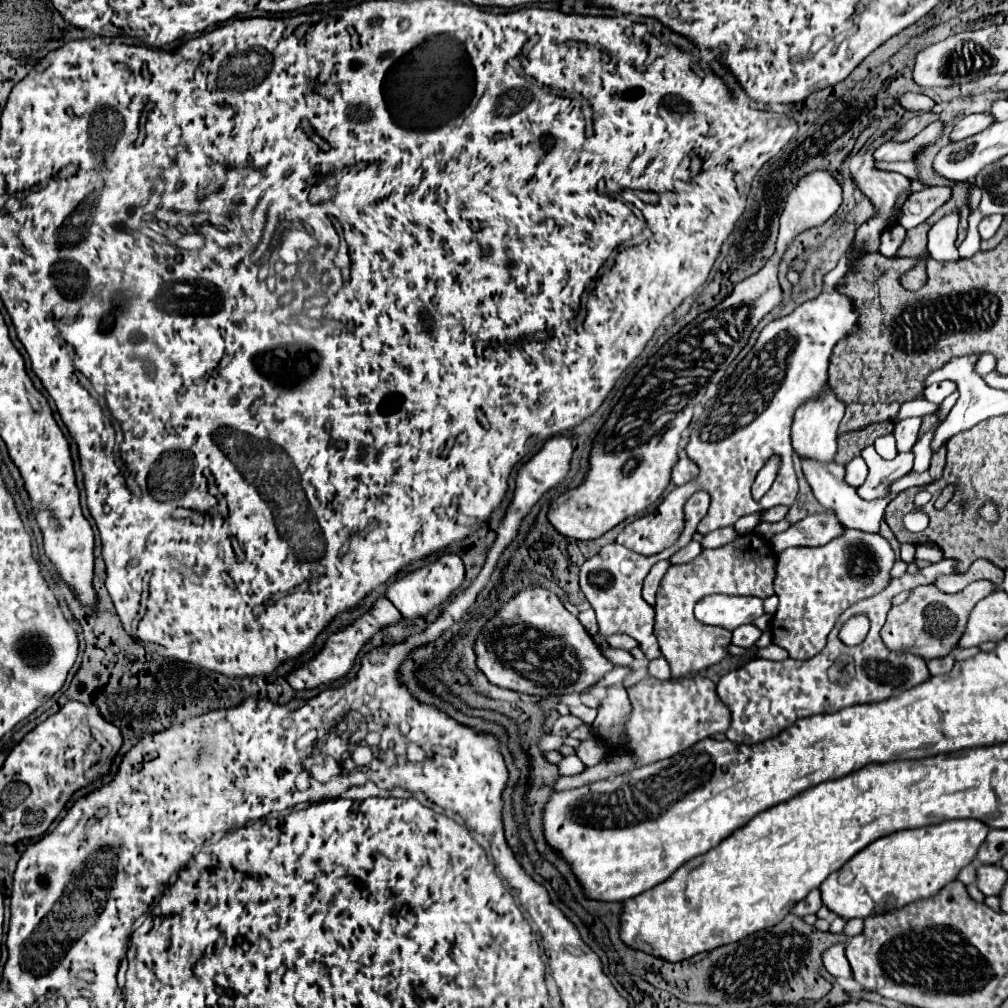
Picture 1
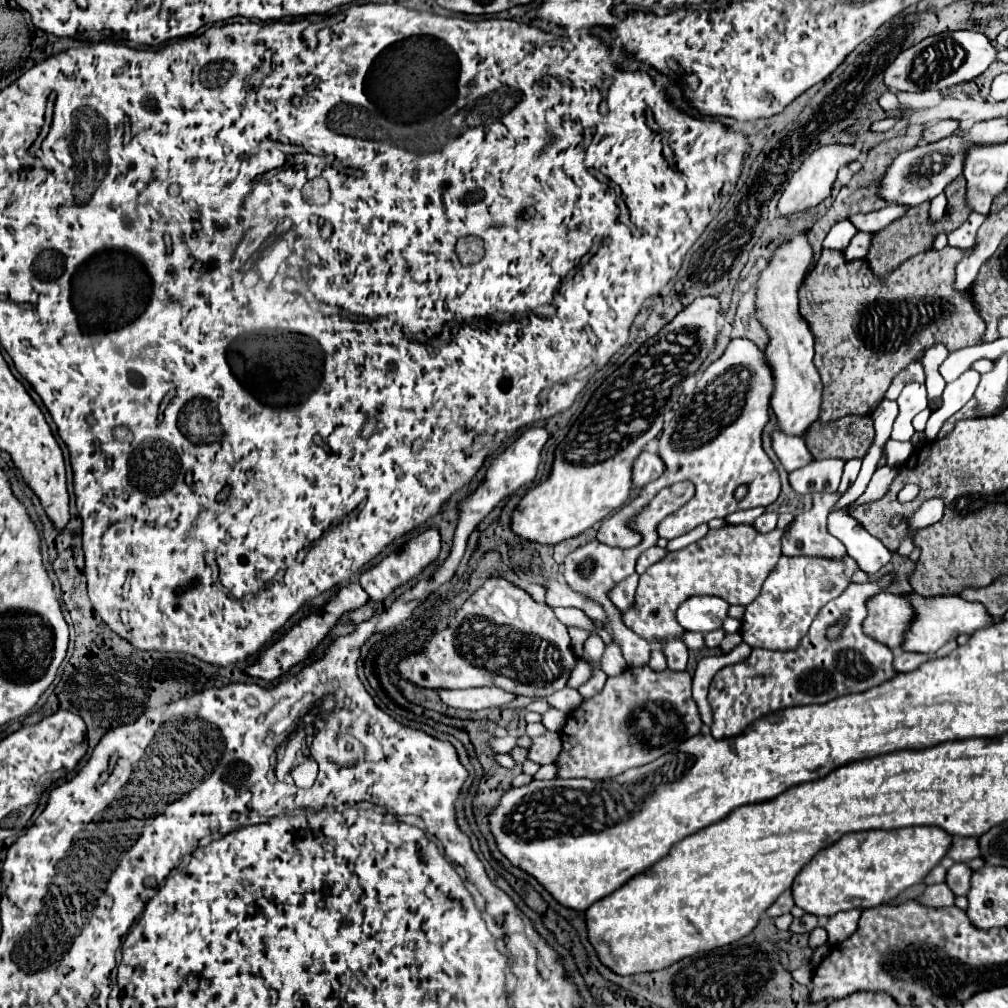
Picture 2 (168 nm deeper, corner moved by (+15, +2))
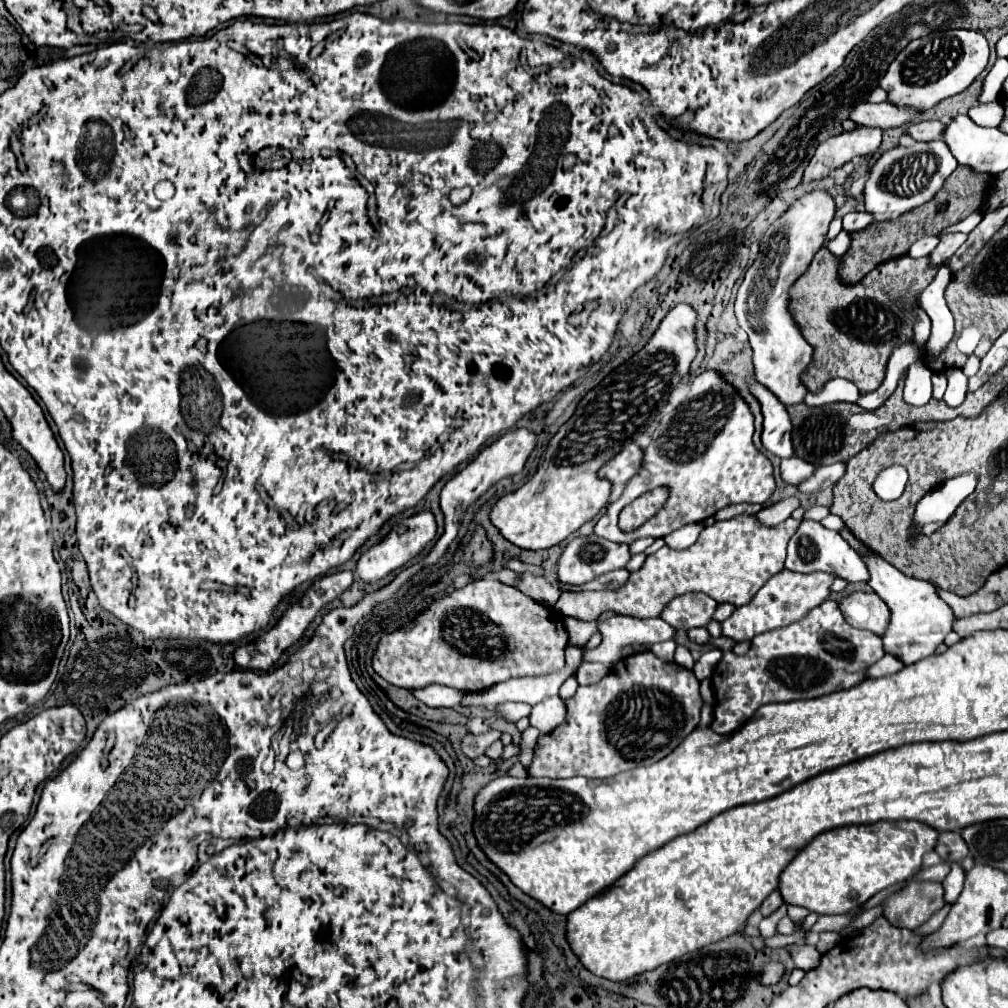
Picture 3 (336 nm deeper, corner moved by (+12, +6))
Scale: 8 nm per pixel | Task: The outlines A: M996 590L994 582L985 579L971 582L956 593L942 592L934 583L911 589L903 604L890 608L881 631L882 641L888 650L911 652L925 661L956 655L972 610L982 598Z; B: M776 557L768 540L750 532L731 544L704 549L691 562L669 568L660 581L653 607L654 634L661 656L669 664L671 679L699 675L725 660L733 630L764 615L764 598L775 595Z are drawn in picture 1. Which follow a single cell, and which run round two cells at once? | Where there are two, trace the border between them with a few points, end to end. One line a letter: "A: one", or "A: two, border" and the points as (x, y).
A: one
B: two, border (763, 598), (710, 593), (693, 607), (694, 615), (702, 623), (732, 631)

